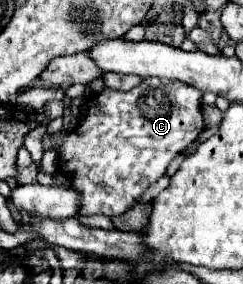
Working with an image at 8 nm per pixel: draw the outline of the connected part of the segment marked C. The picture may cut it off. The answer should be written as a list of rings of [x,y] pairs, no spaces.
[[[158,77],[142,79],[142,83],[130,91],[114,91],[104,87],[98,95],[90,97],[86,103],[86,117],[80,121],[80,127],[66,133],[60,129],[54,135],[42,137],[42,147],[54,149],[60,159],[60,169],[70,175],[72,189],[80,193],[80,211],[78,215],[106,215],[118,217],[130,209],[140,195],[156,183],[168,169],[170,161],[178,157],[204,129],[202,119],[202,93],[196,87],[190,87],[182,81],[166,81]]]

